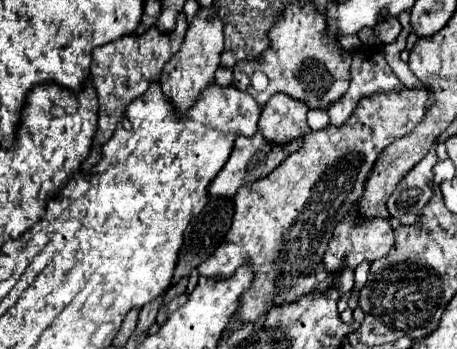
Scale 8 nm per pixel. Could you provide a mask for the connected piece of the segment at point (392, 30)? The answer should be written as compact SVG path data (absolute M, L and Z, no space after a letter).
M392 16L392 20L380 20L380 24L376 24L374 34L380 38L382 44L390 44L390 42L394 42L398 38L400 30L402 30L402 26L400 26L398 18Z

